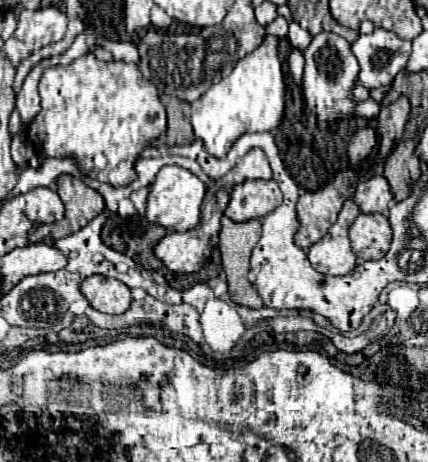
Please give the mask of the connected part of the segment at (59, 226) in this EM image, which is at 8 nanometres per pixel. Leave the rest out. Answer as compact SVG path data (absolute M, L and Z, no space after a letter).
M60 175L56 183L58 183L58 195L66 205L66 215L60 223L38 225L34 229L36 241L44 241L46 237L60 239L70 233L76 233L104 209L104 199L100 197L100 193L84 185L82 179L72 175Z

